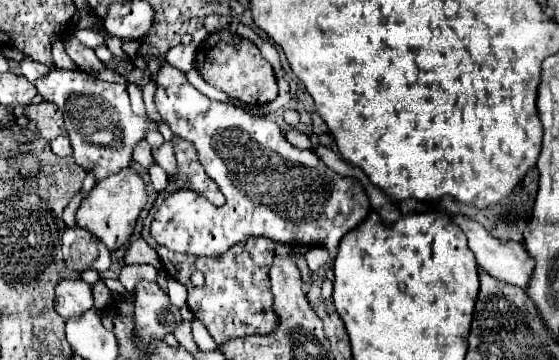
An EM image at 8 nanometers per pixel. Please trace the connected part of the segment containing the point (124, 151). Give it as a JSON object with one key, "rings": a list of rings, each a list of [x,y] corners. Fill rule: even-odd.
{"rings":[[[52,70],[34,84],[40,96],[54,102],[66,120],[66,130],[74,146],[74,160],[84,170],[94,170],[96,180],[106,178],[126,166],[130,166],[132,148],[146,136],[146,130],[158,130],[158,124],[148,116],[140,118],[130,108],[128,92],[122,84],[110,84],[94,78],[88,72]]]}

